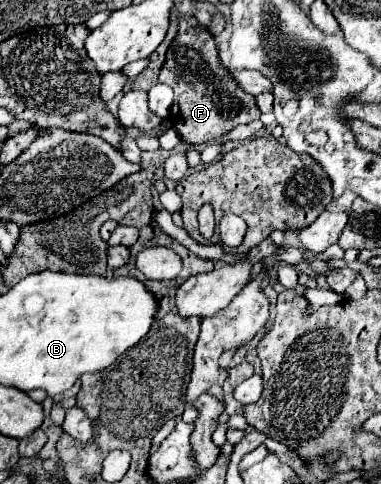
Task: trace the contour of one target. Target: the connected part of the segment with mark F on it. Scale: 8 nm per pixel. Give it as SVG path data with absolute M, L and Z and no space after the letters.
M179 16L179 32L165 54L159 82L173 88L173 104L177 104L175 116L179 120L171 120L171 126L175 128L175 132L179 132L179 138L191 146L211 144L219 136L231 132L235 126L249 124L253 120L259 120L261 116L255 98L239 90L231 74L223 68L211 32L205 30L195 16Z

